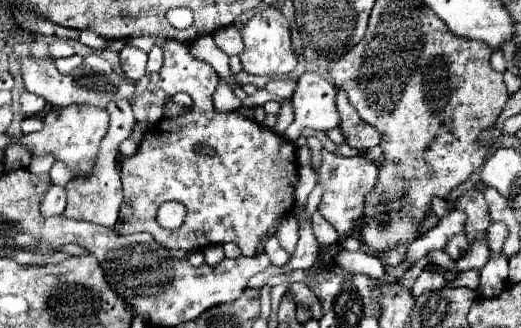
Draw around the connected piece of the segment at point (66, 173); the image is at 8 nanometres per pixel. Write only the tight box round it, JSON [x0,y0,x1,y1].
[50,161,74,185]

